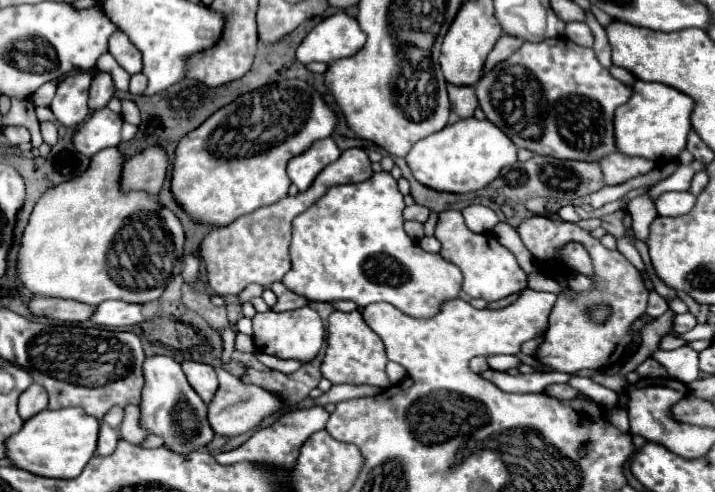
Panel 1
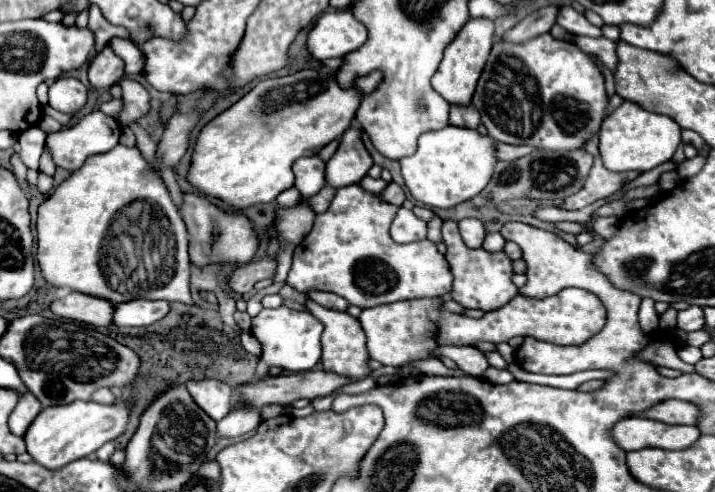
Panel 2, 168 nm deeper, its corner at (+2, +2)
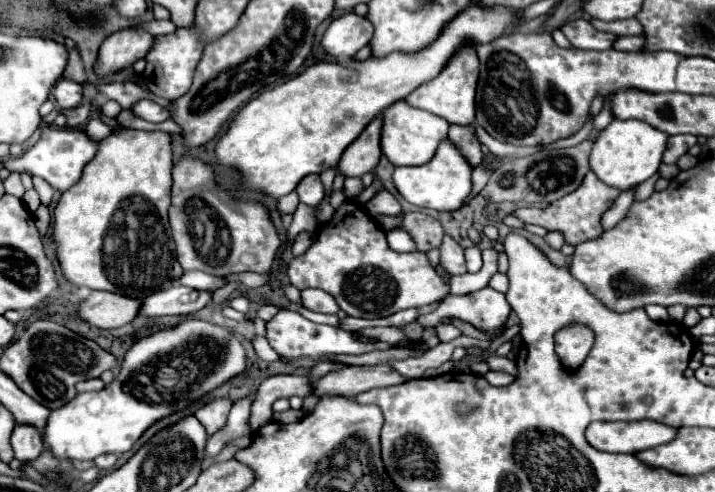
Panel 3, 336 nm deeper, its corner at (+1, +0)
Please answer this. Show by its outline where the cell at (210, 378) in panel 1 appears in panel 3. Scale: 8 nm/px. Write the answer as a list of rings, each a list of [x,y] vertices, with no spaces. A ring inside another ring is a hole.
[[[221,398],[221,400],[213,400],[213,402],[205,404],[205,406],[201,406],[195,412],[195,418],[205,426],[207,434],[213,436],[215,432],[219,432],[227,424],[229,410],[231,410],[231,400]]]

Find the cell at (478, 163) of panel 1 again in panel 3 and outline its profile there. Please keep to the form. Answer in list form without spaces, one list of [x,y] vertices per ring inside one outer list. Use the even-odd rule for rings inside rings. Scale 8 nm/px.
[[[449,140],[441,142],[433,160],[417,166],[417,168],[395,168],[393,182],[397,192],[413,206],[421,208],[433,208],[433,210],[459,210],[463,200],[471,192],[471,168],[467,166],[467,160],[455,150],[455,146],[449,144]]]

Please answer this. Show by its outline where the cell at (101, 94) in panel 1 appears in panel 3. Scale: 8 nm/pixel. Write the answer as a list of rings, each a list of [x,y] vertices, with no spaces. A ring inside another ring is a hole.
[[[127,28],[121,32],[115,32],[109,36],[99,50],[99,60],[95,64],[95,72],[115,74],[127,66],[131,66],[135,60],[145,58],[145,54],[151,50],[155,36],[141,28]]]

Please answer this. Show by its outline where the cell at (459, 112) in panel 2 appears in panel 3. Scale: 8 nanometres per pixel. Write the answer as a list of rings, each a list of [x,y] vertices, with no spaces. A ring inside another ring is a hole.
[[[451,126],[449,128],[449,142],[467,158],[471,168],[477,168],[483,160],[483,152],[481,152],[481,144],[475,136],[475,128],[473,126]]]

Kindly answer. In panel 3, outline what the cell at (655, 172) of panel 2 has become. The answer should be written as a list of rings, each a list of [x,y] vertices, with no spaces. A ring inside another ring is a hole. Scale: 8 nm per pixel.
[[[691,134],[669,136],[667,148],[663,154],[663,162],[666,164],[677,164],[679,158],[687,153],[687,150],[693,144],[697,144],[697,136],[691,136]]]

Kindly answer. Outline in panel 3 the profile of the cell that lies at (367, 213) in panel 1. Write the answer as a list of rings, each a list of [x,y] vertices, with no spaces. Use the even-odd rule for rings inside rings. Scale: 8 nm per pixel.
[[[347,200],[325,228],[317,232],[315,244],[289,264],[289,280],[299,290],[321,288],[329,292],[339,308],[353,318],[383,318],[399,310],[439,302],[449,286],[431,268],[425,254],[399,254],[389,248],[385,232],[355,200]]]

